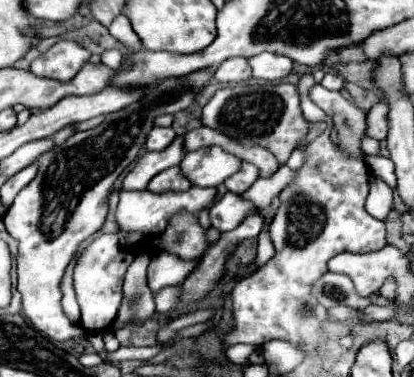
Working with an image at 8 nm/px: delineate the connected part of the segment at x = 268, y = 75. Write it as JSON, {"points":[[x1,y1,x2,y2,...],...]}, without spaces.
{"points":[[261,53,249,59,251,71,255,79,265,79,265,81,281,81,285,75,293,71,293,61,283,55,275,53]]}

